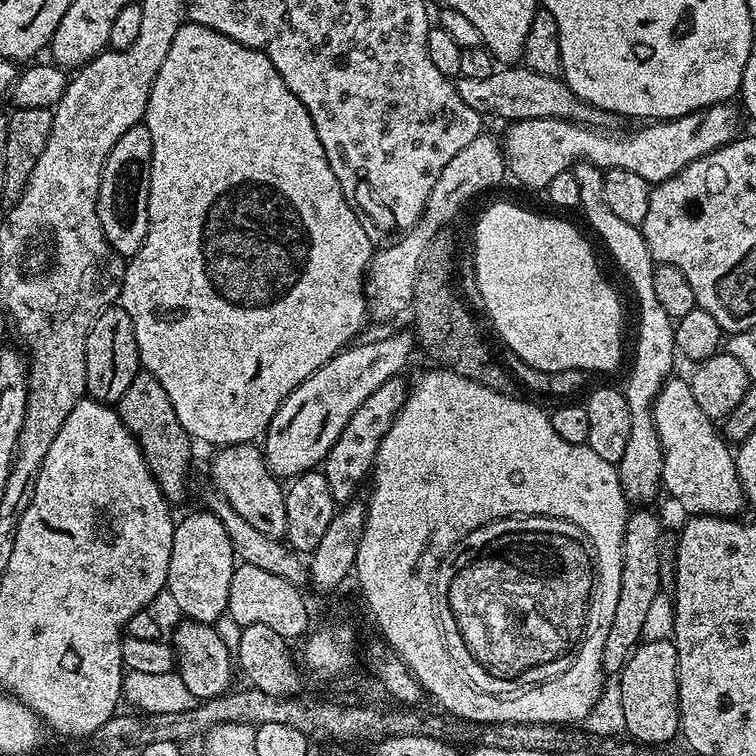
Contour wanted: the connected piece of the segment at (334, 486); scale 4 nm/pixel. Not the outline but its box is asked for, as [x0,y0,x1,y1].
[322,377,410,503]

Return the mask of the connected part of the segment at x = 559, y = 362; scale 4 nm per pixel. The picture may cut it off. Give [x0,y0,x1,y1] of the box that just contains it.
[474,204,624,374]

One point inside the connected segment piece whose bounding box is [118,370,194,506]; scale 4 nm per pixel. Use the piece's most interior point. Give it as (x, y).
(145, 409)

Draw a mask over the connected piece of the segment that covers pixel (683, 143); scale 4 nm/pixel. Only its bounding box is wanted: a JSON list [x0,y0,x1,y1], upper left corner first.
[506,102,742,190]

